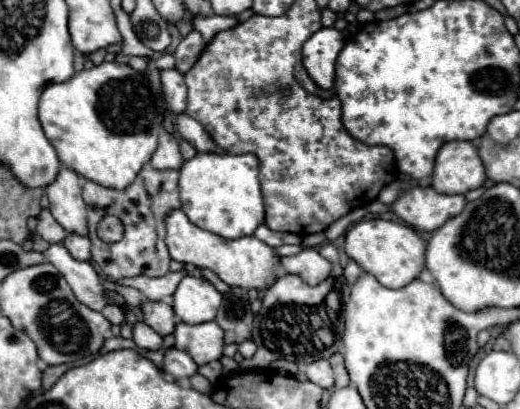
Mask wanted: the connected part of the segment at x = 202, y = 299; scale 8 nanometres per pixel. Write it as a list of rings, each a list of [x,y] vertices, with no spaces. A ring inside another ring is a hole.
[[[184,276],[174,292],[174,312],[186,324],[202,324],[216,318],[222,294],[204,278]]]

